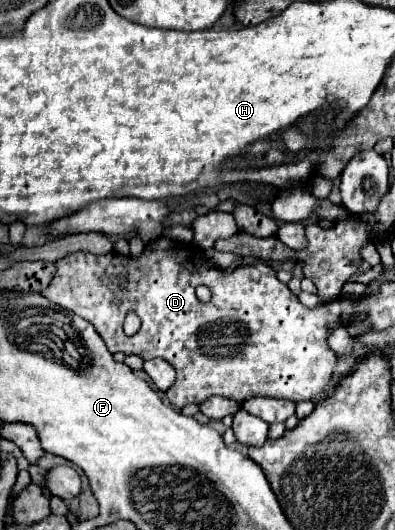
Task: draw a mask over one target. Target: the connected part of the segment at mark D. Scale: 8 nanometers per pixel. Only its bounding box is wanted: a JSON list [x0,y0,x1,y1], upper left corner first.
[42,237,358,409]

